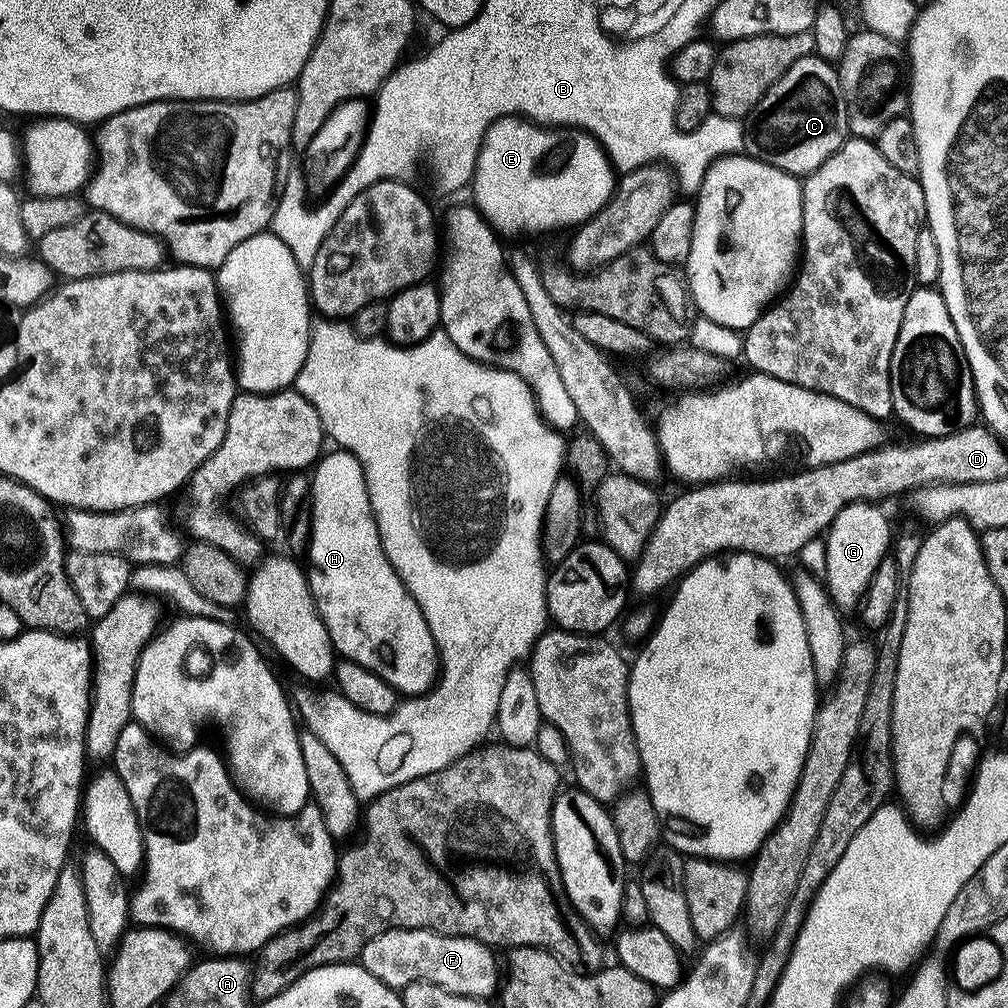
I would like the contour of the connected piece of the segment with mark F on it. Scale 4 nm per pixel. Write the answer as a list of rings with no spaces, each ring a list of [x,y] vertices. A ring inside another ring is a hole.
[[[390,930],[386,943],[386,983],[395,992],[403,993],[404,988],[414,982],[430,982],[450,994],[491,1001],[502,987],[502,964],[496,961],[497,953],[477,940],[443,936],[430,930]]]

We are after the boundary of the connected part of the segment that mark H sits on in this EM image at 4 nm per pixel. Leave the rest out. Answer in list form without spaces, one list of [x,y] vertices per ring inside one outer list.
[[[343,450],[330,452],[315,465],[316,476],[311,477],[312,543],[306,553],[306,571],[316,609],[330,634],[332,645],[343,659],[366,666],[366,670],[378,674],[378,678],[405,697],[423,696],[437,687],[442,672],[440,650],[434,642],[434,634],[430,634],[430,626],[418,602],[414,602],[394,566],[386,558],[376,515],[372,513],[366,474],[358,458]]]

